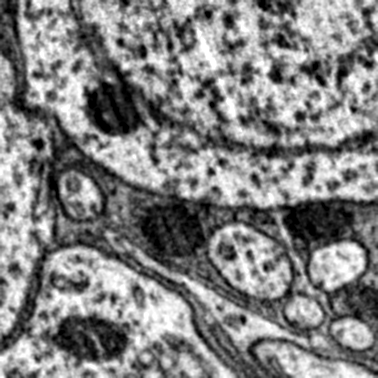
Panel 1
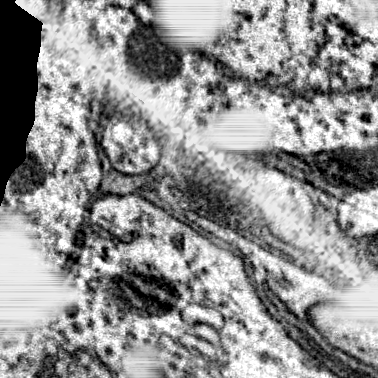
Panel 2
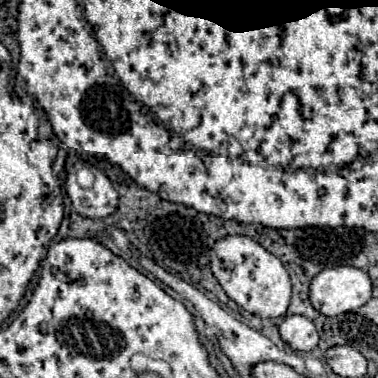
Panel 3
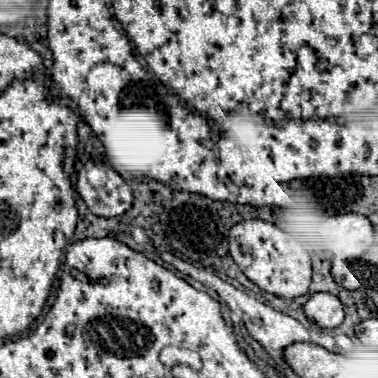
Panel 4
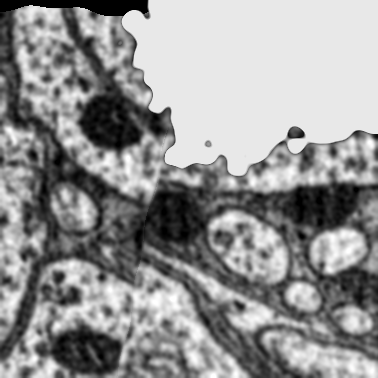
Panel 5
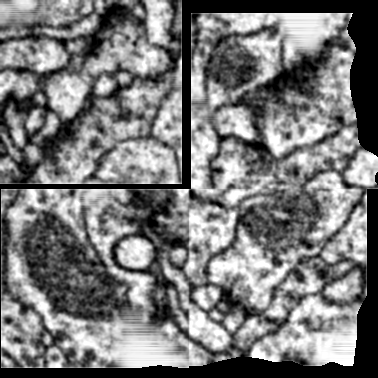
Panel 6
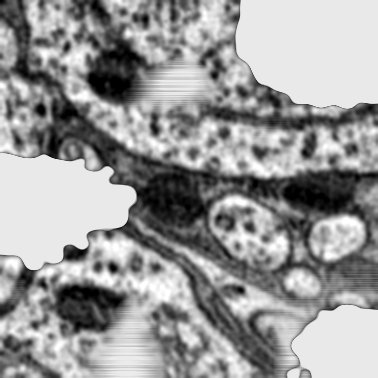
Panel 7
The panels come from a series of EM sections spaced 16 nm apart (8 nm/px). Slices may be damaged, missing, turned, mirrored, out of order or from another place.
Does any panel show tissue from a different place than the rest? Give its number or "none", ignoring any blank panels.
6

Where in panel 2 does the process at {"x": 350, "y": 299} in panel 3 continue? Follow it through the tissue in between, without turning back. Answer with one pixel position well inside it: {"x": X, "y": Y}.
{"x": 371, "y": 211}

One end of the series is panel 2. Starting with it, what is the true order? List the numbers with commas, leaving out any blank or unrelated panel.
2, 4, 3, 5, 7, 1

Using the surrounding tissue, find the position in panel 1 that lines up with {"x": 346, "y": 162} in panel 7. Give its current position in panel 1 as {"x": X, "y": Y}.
{"x": 346, "y": 189}

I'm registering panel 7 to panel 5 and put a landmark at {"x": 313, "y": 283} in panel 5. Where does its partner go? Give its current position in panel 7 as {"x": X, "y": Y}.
{"x": 313, "y": 269}

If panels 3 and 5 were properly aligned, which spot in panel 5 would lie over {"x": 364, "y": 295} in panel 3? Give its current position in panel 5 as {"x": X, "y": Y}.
{"x": 363, "y": 251}

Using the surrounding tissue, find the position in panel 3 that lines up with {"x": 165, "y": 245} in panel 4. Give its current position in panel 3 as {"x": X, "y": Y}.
{"x": 147, "y": 252}

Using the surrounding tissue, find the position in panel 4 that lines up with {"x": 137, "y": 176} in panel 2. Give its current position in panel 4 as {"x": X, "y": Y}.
{"x": 113, "y": 220}

